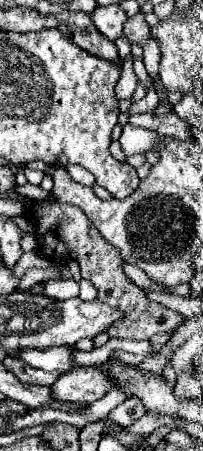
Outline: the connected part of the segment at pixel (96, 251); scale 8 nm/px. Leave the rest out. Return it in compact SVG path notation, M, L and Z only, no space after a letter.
M30 200L20 202L26 208L26 218L32 224L32 234L36 238L38 250L48 260L62 260L70 262L74 260L80 266L80 274L84 280L92 282L98 290L98 298L124 312L124 316L108 328L110 338L122 338L122 340L150 340L156 334L162 332L174 332L182 324L182 316L176 316L174 310L154 302L148 298L144 288L140 288L136 282L132 282L124 272L124 260L112 244L108 244L104 238L100 238L100 232L96 232L96 226L88 220L88 216L76 208L74 204L64 204L58 200Z

